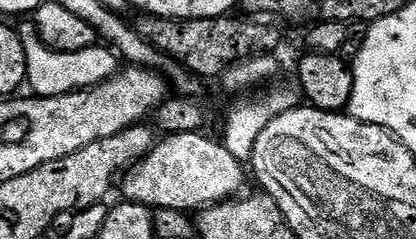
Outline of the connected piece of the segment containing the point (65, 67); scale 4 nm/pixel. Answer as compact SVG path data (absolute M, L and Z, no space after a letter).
M26 21L20 27L24 41L24 53L28 57L28 87L35 96L47 99L57 95L67 95L73 91L84 91L100 85L105 79L112 79L120 70L120 59L115 52L105 45L95 45L88 49L80 49L76 53L64 53L48 49L40 41L38 31L33 22Z

